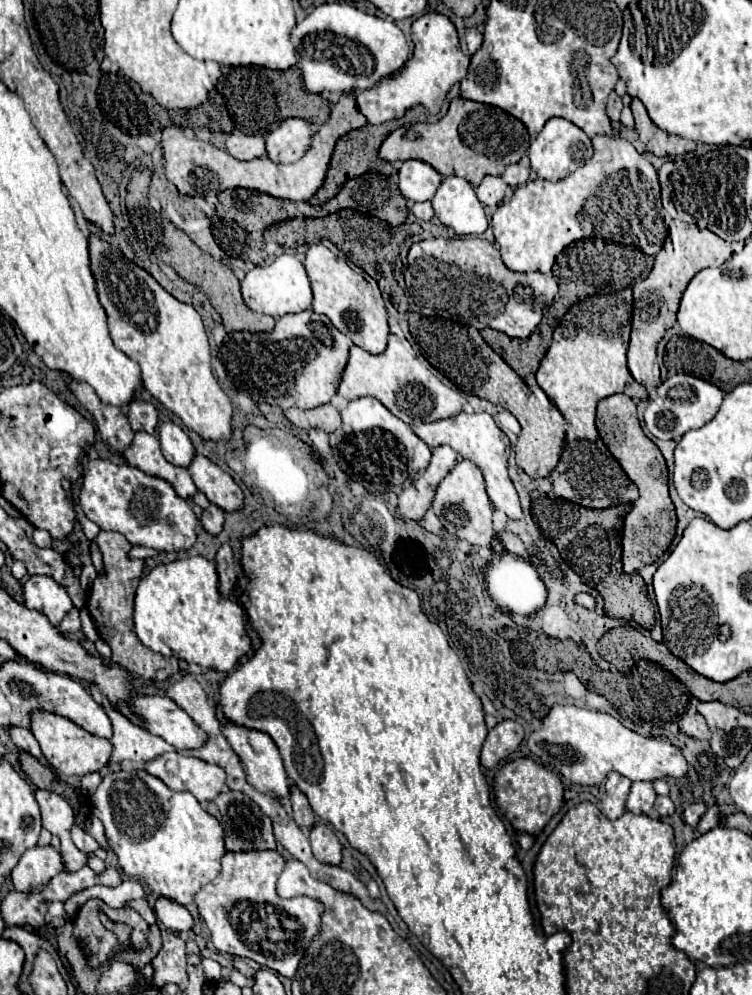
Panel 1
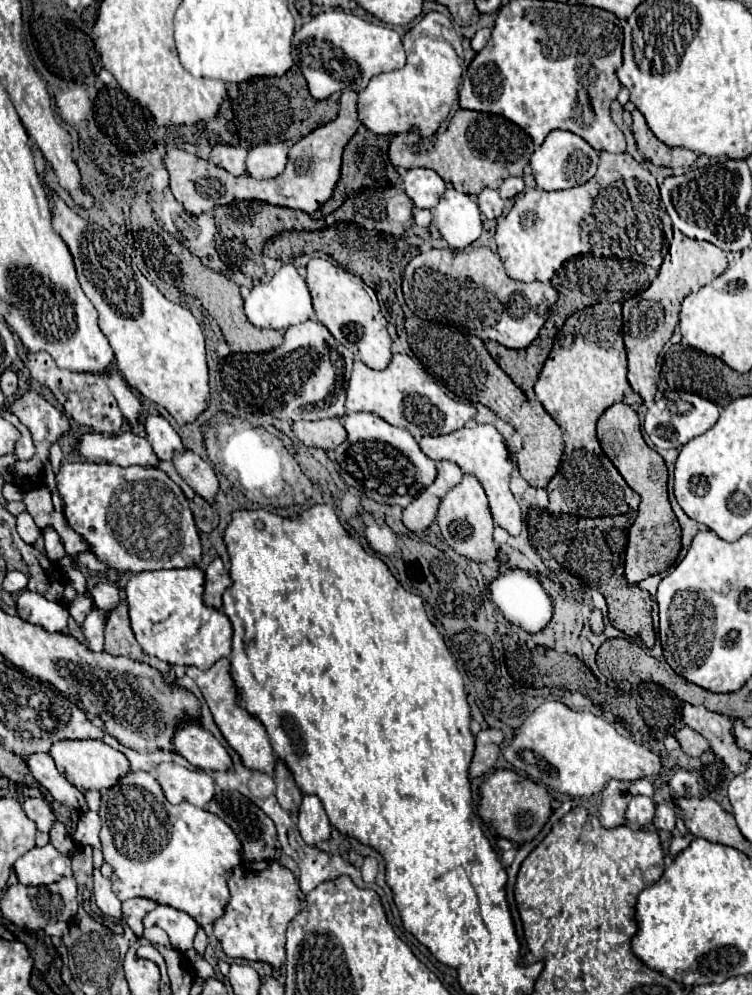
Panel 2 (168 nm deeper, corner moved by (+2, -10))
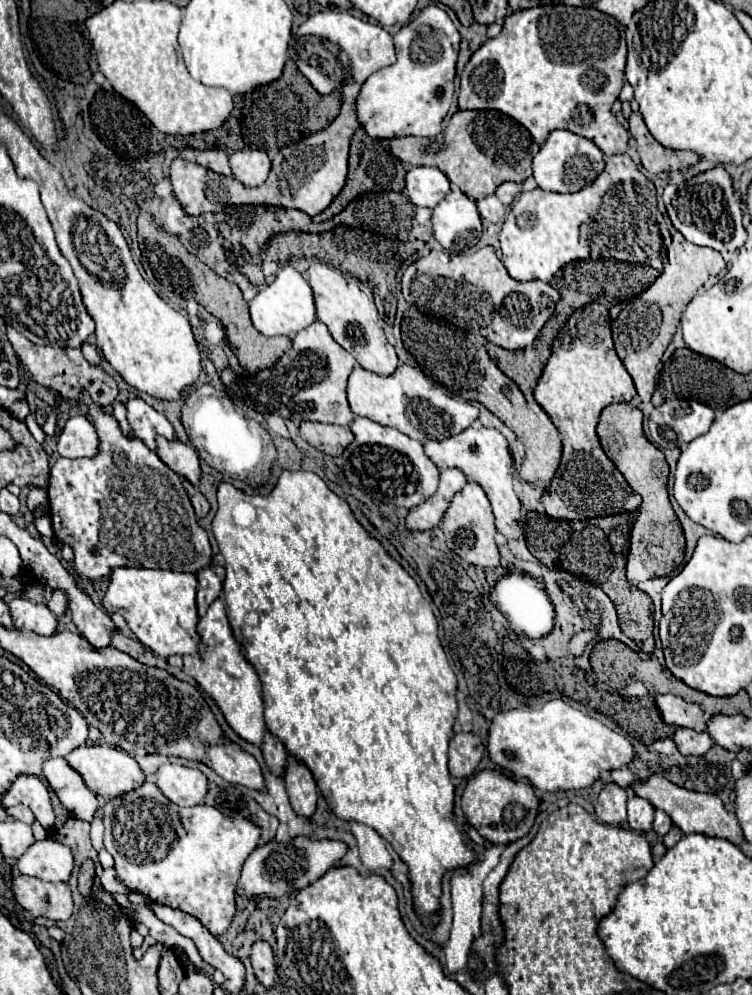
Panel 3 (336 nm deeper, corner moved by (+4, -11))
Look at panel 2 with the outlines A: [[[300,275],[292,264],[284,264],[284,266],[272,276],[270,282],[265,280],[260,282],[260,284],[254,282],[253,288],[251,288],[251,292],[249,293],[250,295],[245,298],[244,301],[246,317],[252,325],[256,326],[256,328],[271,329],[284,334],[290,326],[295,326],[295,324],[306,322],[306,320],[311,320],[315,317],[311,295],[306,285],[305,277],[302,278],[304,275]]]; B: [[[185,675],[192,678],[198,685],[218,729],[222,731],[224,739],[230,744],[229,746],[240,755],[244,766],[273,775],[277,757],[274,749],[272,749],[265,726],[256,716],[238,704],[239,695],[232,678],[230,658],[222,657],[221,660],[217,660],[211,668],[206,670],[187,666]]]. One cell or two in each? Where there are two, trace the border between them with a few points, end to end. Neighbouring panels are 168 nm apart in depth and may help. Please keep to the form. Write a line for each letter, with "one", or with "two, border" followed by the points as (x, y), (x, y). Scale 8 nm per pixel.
A: one
B: one

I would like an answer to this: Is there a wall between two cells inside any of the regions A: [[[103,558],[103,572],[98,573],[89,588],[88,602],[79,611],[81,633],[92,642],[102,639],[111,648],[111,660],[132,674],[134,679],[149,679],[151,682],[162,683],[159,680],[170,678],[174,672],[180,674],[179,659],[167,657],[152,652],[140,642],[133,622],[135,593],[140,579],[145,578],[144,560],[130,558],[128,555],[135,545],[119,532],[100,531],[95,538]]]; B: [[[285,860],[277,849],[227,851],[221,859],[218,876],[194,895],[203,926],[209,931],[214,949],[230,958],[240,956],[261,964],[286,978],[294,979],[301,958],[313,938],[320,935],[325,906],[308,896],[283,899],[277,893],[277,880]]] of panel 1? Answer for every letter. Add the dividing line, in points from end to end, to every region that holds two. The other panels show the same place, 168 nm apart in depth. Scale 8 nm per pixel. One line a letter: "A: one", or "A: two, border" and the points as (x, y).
A: two, border (84, 607), (90, 614), (99, 637)
B: one

